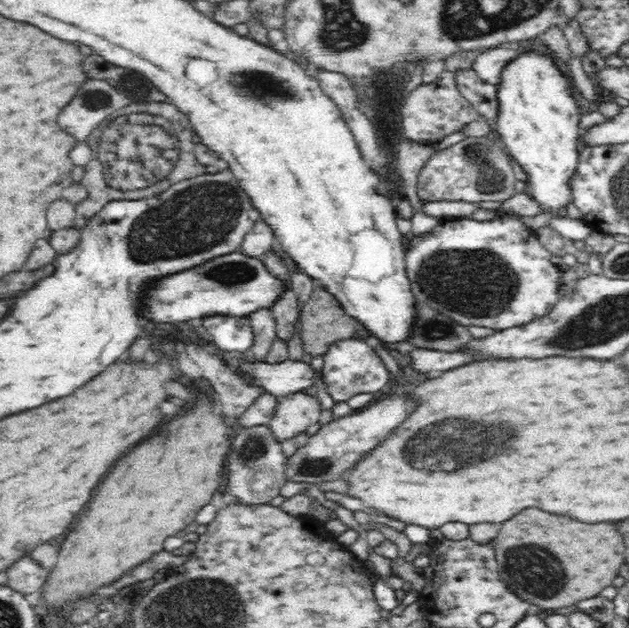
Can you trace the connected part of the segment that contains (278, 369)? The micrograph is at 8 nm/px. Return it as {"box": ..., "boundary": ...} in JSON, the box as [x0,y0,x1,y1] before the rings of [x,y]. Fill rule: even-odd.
{"box":[229,360,335,412],"boundary":[[[239,360],[229,362],[229,364],[232,368],[239,367],[242,371],[252,375],[257,383],[261,383],[274,395],[295,394],[315,384],[319,390],[318,400],[321,412],[330,412],[335,404],[334,400],[324,392],[320,374],[316,374],[310,365],[304,362],[286,361],[281,364],[268,365]]]}

